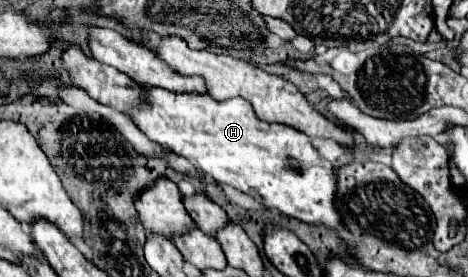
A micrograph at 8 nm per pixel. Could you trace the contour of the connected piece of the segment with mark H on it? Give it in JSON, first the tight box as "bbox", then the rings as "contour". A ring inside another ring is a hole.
{"bbox":[131,87,343,229],"contour":[[[147,87],[147,111],[131,111],[135,125],[161,147],[171,149],[197,165],[219,185],[235,187],[251,195],[267,209],[309,225],[343,229],[335,207],[337,171],[311,145],[309,137],[283,123],[261,121],[253,107],[239,97],[215,101],[209,95],[173,95],[159,87]]]}

